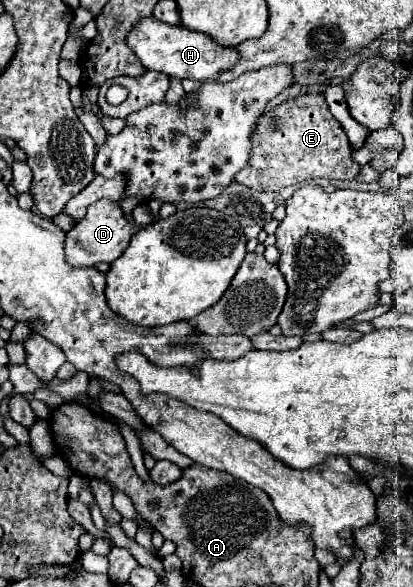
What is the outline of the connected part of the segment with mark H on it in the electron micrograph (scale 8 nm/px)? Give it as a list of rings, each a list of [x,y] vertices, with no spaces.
[[[145,17],[137,25],[133,25],[133,29],[127,35],[127,45],[133,49],[133,53],[139,57],[145,69],[161,71],[169,77],[179,77],[179,79],[209,81],[215,79],[221,71],[233,67],[239,59],[235,49],[225,49],[213,43],[211,37],[203,33],[189,31],[179,25],[167,25],[153,17]]]

